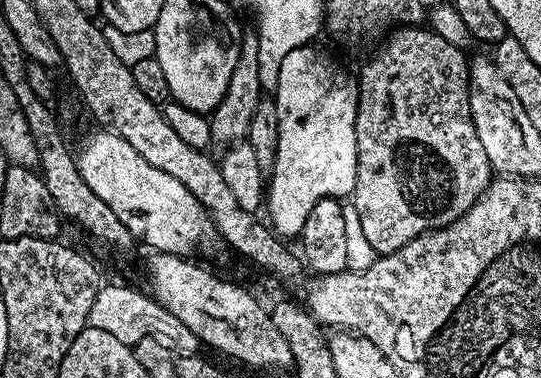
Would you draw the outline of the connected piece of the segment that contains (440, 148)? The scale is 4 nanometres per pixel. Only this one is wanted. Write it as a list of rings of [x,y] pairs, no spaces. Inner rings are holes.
[[[395,28],[385,38],[382,53],[376,54],[356,77],[358,170],[352,204],[360,215],[364,239],[372,243],[378,255],[396,251],[422,233],[451,225],[482,198],[492,180],[488,155],[484,155],[470,114],[471,62],[448,38],[426,28]]]

